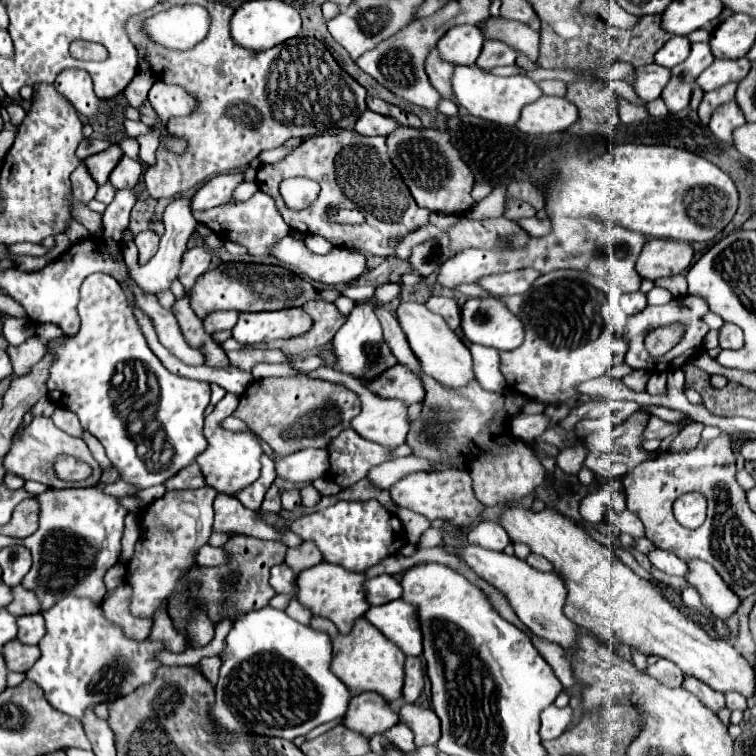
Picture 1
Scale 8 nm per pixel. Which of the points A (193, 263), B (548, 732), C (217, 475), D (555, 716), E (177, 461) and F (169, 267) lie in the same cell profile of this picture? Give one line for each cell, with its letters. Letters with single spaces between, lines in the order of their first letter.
A
B D
C
E
F

